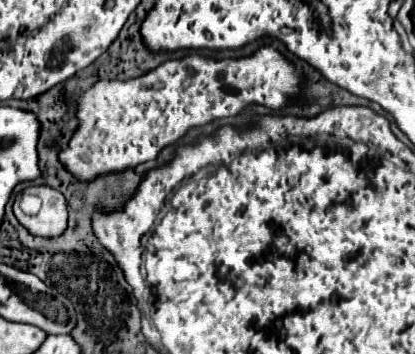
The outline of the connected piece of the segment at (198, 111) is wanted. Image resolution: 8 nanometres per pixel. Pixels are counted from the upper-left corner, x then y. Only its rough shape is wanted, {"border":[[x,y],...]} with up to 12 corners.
{"border":[[189,55],[79,95],[79,179],[155,159],[193,125],[281,109],[301,71]]}

